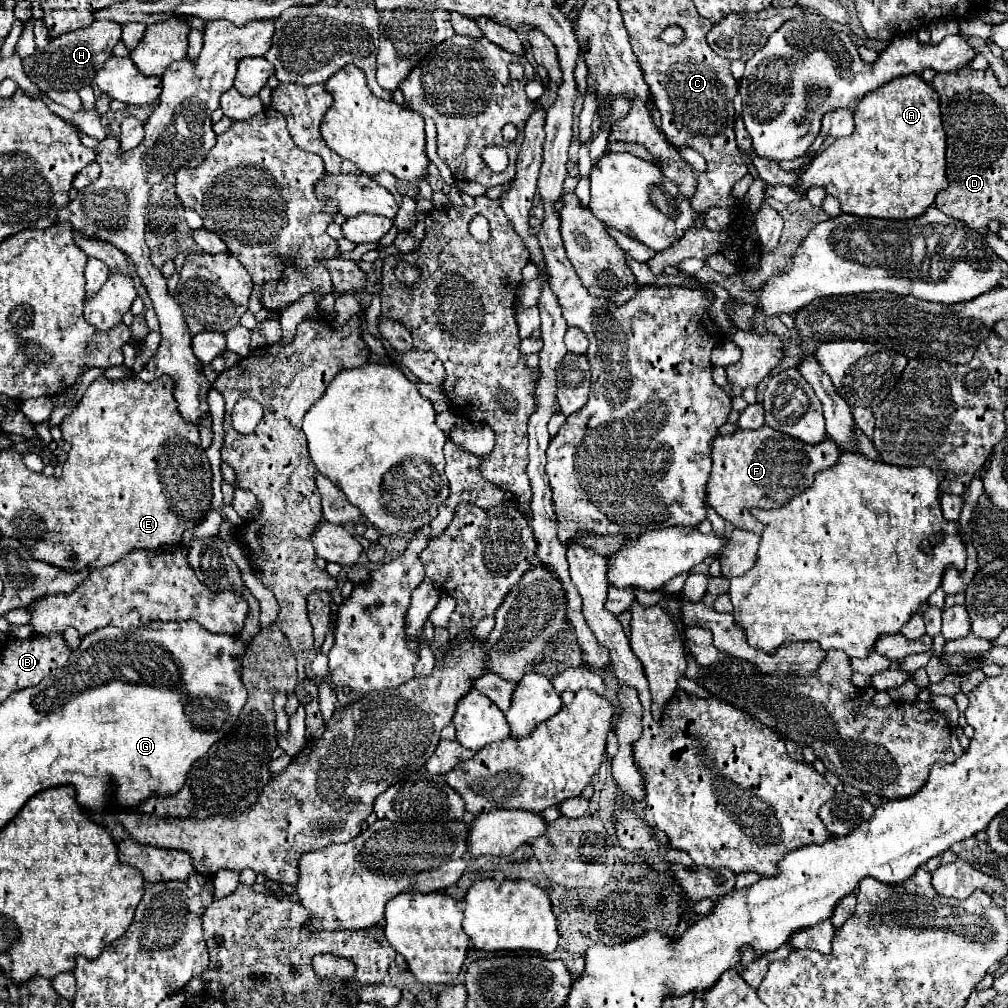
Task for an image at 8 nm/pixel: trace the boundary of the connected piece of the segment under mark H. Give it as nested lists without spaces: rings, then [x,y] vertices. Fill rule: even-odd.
[[[94,21],[86,29],[78,29],[66,33],[54,41],[50,41],[44,49],[36,49],[32,55],[22,59],[24,71],[28,79],[42,91],[78,91],[90,85],[90,77],[104,65],[104,61],[112,55],[114,45],[120,41],[122,27],[114,21]]]

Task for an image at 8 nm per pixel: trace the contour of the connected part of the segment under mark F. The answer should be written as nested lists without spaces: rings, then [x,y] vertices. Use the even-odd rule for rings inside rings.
[[[762,425],[760,429],[744,429],[736,431],[732,435],[718,435],[712,439],[712,473],[706,483],[706,503],[732,527],[752,531],[752,533],[762,533],[762,525],[754,521],[750,515],[752,507],[758,509],[778,509],[786,505],[794,495],[800,495],[806,487],[812,485],[814,475],[832,467],[838,461],[840,453],[834,449],[834,441],[826,439],[822,445],[806,445],[790,435],[784,435],[768,425]]]

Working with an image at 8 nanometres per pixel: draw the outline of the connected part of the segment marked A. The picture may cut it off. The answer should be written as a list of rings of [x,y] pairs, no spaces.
[[[920,75],[896,77],[894,81],[882,85],[864,95],[854,111],[856,129],[850,137],[836,139],[826,147],[808,171],[802,173],[798,183],[792,187],[796,193],[806,195],[810,187],[822,187],[828,195],[840,201],[840,209],[856,217],[880,217],[880,219],[914,219],[920,217],[932,203],[938,191],[946,189],[946,135],[940,121],[938,93],[920,79]]]

